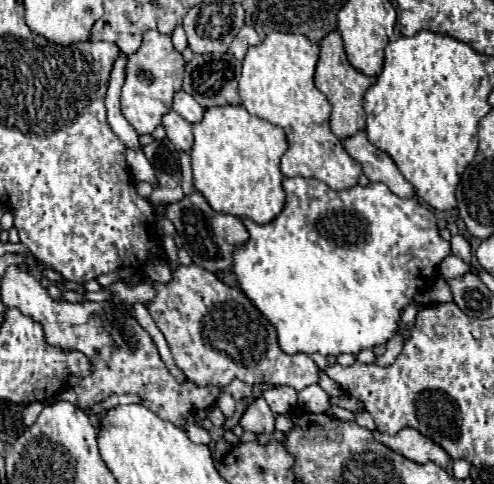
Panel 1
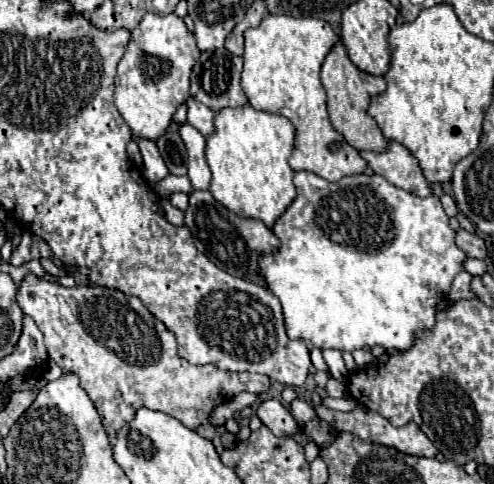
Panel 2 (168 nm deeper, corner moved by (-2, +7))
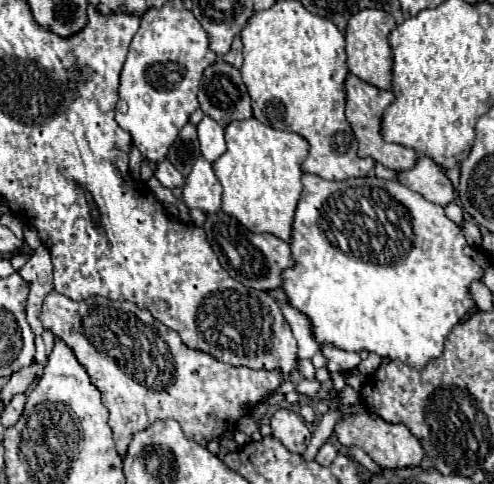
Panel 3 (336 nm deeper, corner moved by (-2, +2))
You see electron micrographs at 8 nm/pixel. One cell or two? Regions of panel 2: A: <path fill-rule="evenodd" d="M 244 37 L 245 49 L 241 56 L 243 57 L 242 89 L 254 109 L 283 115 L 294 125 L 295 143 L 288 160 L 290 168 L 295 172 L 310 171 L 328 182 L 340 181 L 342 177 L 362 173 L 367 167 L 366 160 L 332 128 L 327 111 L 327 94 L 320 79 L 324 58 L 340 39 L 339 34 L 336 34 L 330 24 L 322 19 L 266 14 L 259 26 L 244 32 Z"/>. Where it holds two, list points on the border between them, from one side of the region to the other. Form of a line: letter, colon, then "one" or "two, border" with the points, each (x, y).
A: one

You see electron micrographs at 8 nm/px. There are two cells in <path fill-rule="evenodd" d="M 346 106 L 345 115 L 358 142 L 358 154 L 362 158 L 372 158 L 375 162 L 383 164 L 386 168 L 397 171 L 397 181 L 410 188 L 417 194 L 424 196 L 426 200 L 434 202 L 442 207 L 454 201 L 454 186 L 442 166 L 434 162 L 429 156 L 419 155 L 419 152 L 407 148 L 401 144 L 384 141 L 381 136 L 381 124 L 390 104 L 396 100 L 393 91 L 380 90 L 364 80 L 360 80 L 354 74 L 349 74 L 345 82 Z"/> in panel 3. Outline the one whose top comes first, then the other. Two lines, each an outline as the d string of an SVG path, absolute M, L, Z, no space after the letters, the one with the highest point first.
M349 74L346 78L345 89L345 115L358 142L358 154L360 157L372 158L376 163L383 164L386 168L391 168L391 170L397 172L408 171L416 166L417 158L419 157L418 151L401 144L386 142L381 136L381 124L385 110L396 100L396 95L393 91L380 90L380 88L376 88L376 86L364 82L364 80L360 80L354 74Z
M419 155L411 170L397 172L397 181L442 207L455 199L454 186L444 168L429 156Z

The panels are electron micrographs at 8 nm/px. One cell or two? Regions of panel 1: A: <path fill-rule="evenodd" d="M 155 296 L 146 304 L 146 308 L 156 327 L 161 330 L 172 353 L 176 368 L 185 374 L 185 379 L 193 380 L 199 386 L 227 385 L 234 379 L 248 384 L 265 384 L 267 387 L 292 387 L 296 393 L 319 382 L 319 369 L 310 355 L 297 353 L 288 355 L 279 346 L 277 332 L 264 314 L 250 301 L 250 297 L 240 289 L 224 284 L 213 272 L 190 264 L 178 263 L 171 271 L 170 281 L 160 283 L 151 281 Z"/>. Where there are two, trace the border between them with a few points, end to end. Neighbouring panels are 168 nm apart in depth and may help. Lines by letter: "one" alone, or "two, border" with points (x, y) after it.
A: one

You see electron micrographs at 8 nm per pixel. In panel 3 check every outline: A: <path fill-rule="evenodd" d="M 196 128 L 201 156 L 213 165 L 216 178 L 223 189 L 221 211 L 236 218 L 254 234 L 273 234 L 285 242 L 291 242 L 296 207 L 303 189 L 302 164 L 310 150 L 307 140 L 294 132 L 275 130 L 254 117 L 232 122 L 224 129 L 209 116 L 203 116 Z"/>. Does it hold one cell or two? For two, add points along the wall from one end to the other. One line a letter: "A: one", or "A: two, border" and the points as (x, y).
A: two, border (225, 129), (224, 141), (226, 149), (213, 164)

